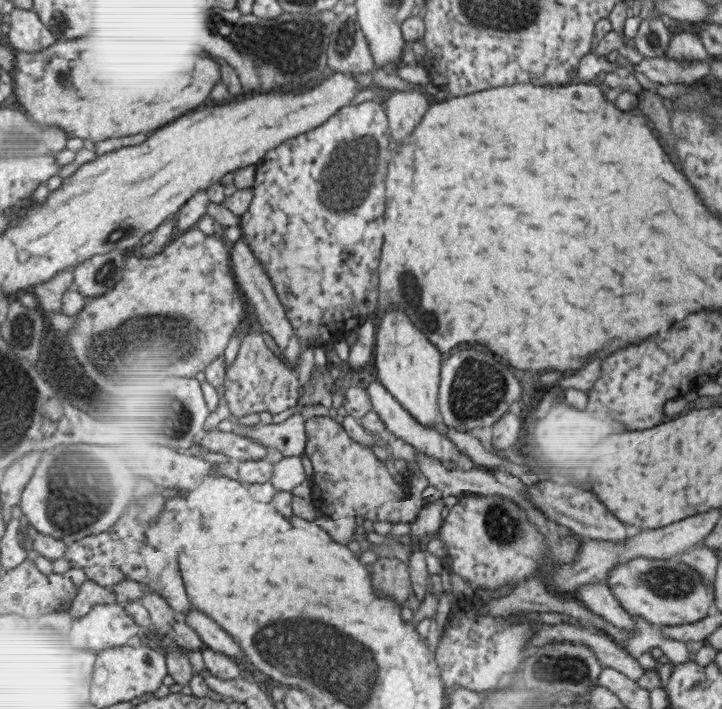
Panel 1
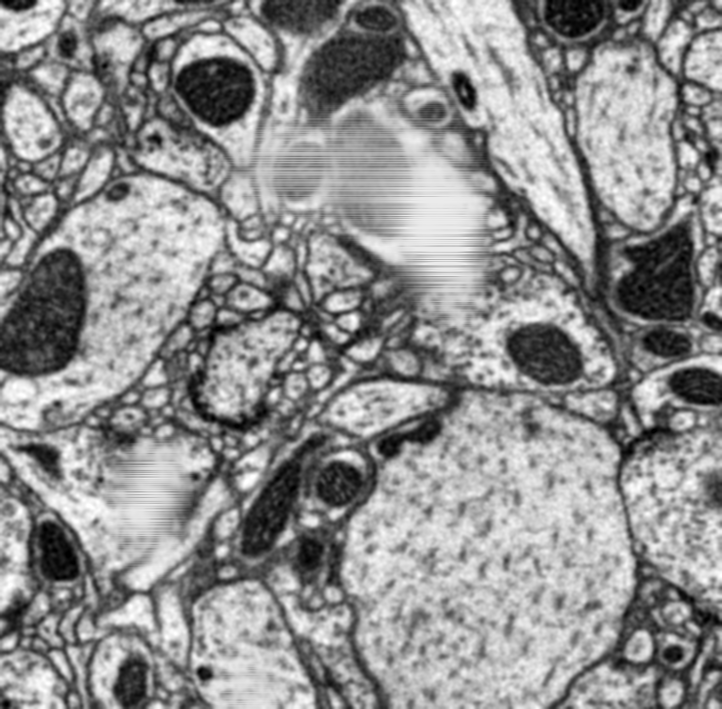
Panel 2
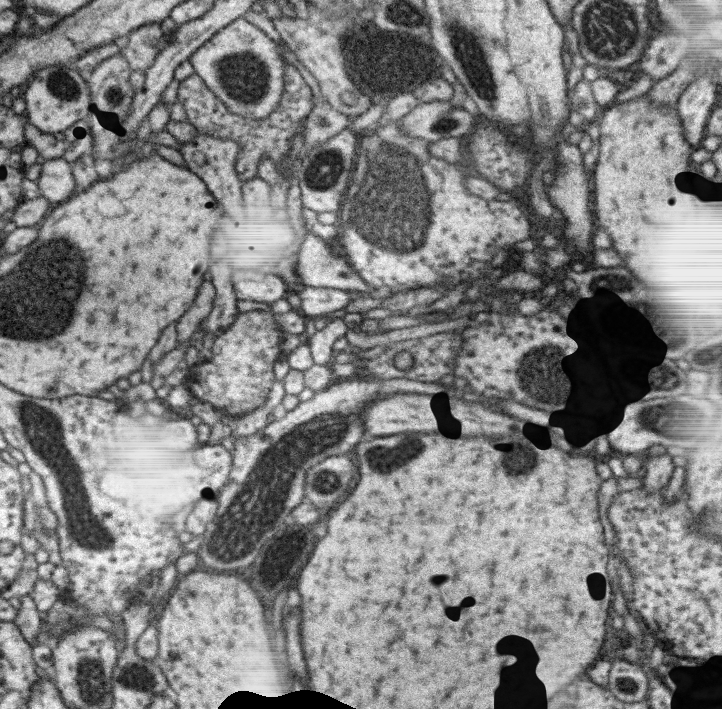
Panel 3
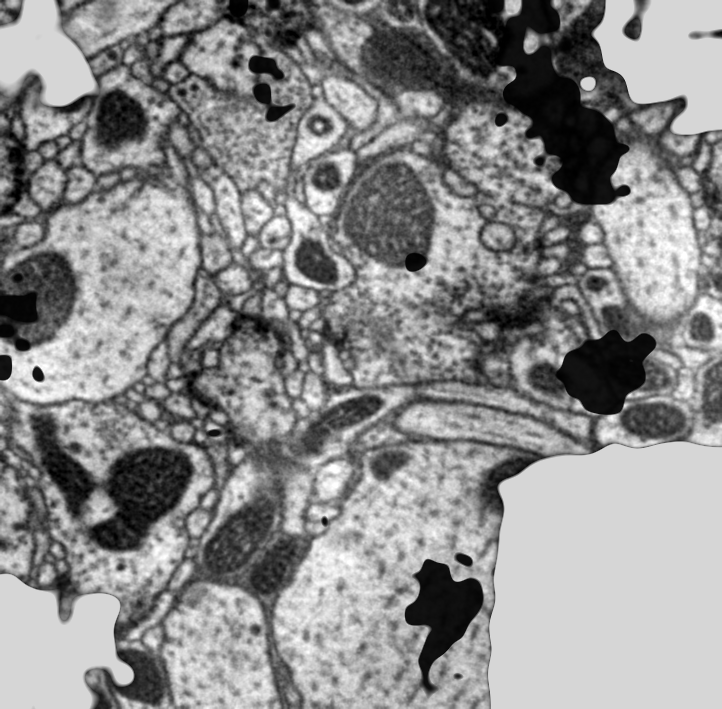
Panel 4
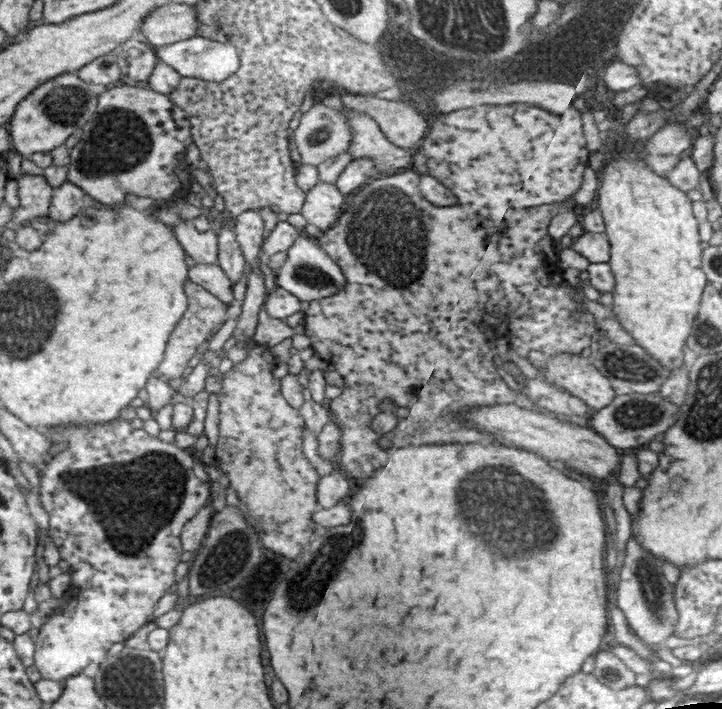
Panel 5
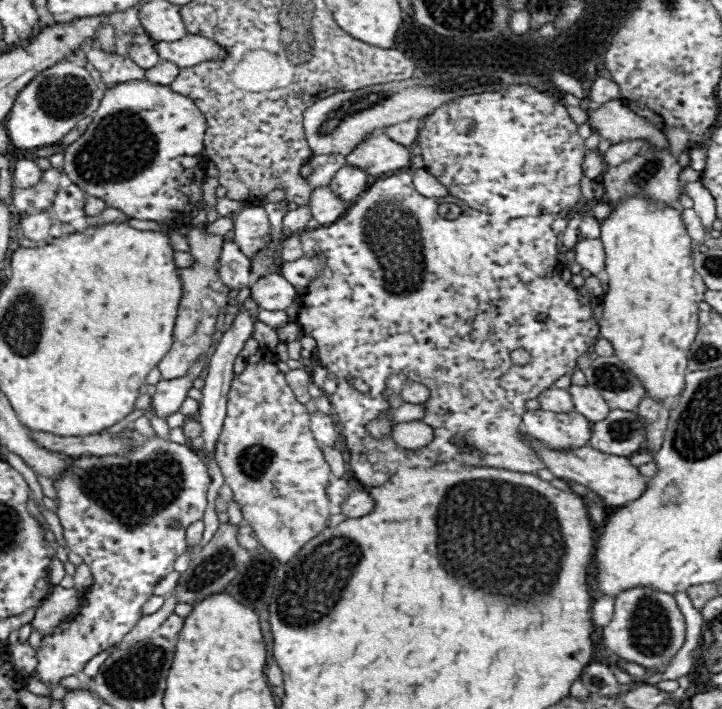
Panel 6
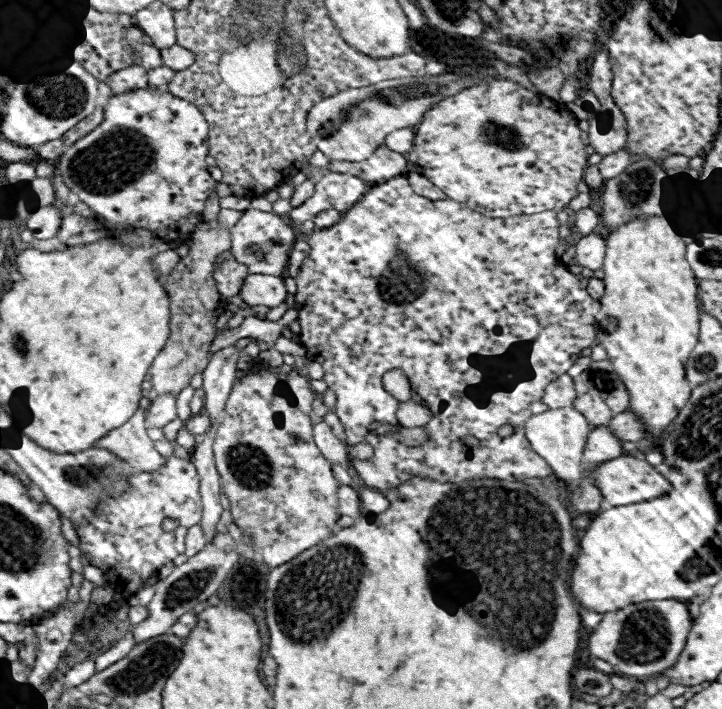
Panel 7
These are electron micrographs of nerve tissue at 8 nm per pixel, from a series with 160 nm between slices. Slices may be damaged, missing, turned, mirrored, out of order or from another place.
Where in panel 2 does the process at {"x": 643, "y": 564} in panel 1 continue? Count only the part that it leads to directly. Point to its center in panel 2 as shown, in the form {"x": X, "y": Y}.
{"x": 121, "y": 674}

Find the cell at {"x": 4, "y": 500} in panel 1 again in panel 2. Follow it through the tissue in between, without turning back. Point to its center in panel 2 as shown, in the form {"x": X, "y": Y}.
{"x": 250, "y": 34}

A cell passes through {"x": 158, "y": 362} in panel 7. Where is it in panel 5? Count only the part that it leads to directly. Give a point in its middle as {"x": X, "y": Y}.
{"x": 203, "y": 312}

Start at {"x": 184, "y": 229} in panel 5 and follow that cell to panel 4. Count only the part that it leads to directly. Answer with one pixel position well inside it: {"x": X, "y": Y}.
{"x": 215, "y": 252}

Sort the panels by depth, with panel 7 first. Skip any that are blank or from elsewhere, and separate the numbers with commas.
7, 6, 5, 4, 3, 2, 1

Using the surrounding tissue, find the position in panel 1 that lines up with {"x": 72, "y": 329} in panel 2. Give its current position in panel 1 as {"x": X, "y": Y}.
{"x": 341, "y": 640}

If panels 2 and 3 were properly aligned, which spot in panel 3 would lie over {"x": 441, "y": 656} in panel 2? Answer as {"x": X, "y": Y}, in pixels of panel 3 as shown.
{"x": 406, "y": 663}

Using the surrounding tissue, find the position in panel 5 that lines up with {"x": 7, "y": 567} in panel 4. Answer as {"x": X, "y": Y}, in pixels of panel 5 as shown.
{"x": 3, "y": 576}

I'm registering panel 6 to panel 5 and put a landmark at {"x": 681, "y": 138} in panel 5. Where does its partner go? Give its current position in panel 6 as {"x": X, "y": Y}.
{"x": 677, "y": 147}

